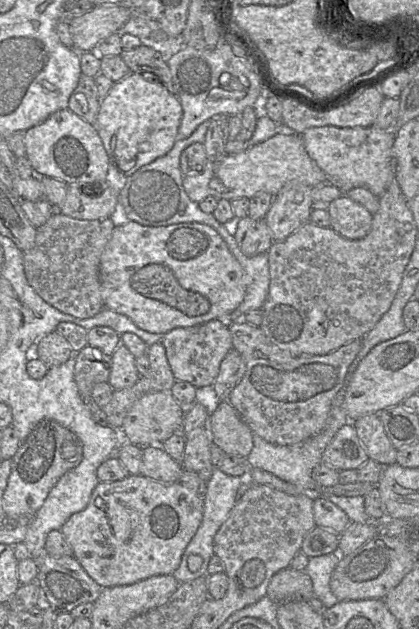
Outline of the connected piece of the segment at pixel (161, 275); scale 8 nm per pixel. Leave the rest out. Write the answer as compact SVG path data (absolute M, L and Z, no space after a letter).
M135 221L117 225L105 246L100 261L101 293L105 308L129 317L137 327L154 334L164 335L174 328L190 327L213 319L226 319L243 301L246 293L246 273L229 251L226 242L211 226L200 222L185 222L161 227L145 226Z

